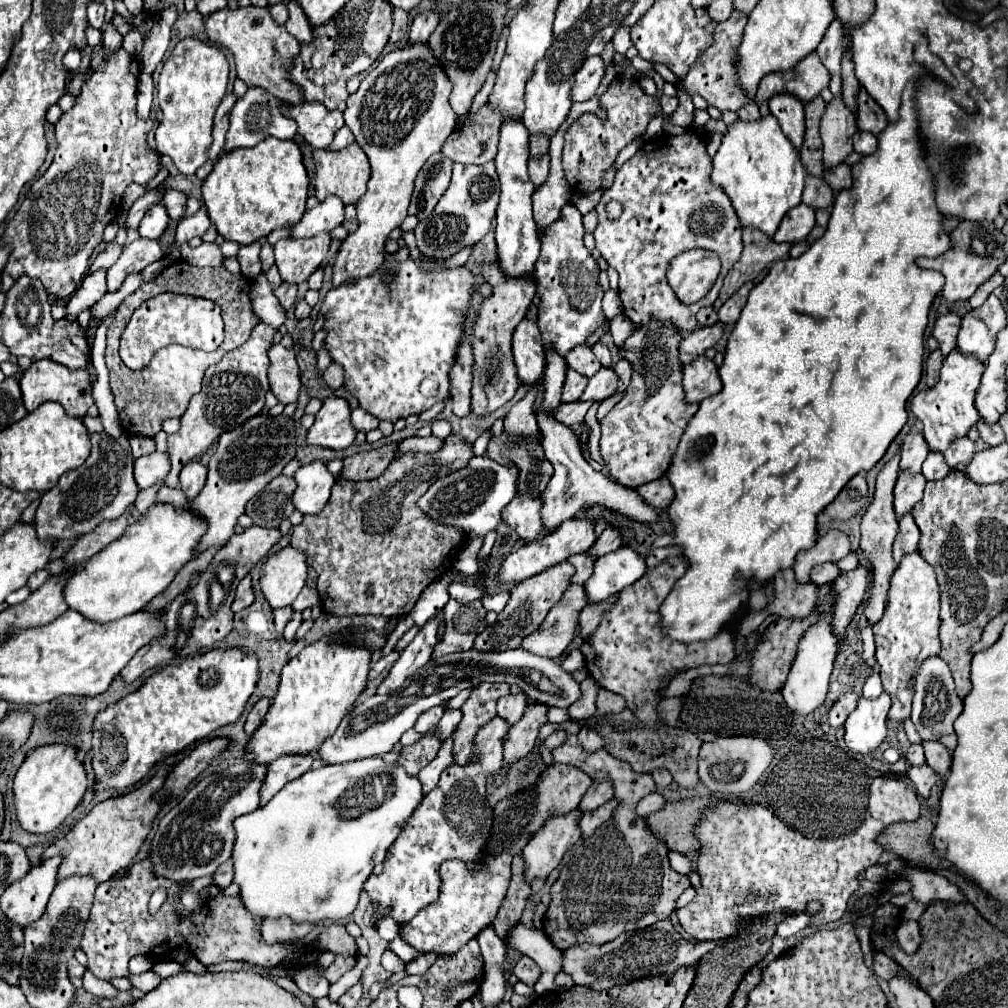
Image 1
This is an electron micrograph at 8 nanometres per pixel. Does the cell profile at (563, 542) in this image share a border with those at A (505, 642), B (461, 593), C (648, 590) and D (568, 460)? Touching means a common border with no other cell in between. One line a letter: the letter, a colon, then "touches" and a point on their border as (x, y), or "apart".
A: touches (542, 571)
B: apart
C: apart
D: touches (560, 525)

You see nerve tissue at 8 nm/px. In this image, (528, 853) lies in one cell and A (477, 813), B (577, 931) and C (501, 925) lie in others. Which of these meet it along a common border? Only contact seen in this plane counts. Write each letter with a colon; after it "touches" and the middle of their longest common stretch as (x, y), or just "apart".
A: apart
B: touches (574, 846)
C: touches (522, 872)

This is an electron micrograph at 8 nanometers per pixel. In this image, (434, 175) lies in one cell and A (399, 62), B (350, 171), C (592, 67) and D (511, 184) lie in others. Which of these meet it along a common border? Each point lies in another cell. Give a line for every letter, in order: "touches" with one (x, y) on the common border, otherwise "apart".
A: touches (414, 181)
B: apart
C: apart
D: apart

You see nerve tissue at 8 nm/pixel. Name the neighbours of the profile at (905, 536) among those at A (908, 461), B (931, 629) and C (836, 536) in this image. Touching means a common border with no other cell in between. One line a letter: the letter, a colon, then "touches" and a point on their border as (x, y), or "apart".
A: apart
B: touches (907, 553)
C: apart

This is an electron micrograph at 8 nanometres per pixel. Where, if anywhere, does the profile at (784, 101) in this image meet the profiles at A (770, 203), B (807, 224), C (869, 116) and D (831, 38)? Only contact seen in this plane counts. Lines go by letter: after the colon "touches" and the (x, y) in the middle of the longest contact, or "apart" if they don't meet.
A: touches (784, 131)
B: apart
C: apart
D: apart

